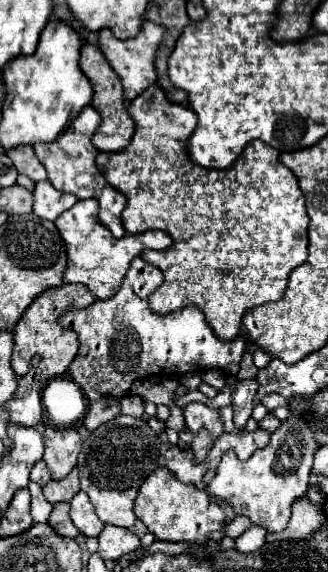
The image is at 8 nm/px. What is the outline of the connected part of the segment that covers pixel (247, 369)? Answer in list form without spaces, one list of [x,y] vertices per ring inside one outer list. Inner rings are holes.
[[[248,340],[248,350],[244,352],[242,356],[242,362],[240,362],[240,372],[238,372],[238,378],[254,378],[258,374],[258,368],[252,360],[252,344]]]

